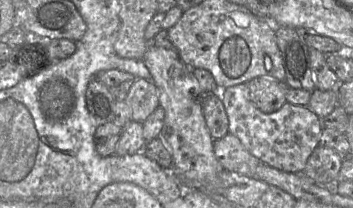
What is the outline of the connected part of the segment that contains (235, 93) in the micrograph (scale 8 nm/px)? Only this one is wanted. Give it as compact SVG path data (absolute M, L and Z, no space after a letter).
M248 83L221 89L220 94L229 120L229 133L238 137L253 156L284 172L303 172L309 156L320 143L322 119L308 106L288 102L278 111L265 114L250 100Z

